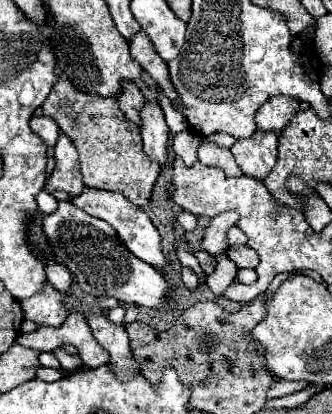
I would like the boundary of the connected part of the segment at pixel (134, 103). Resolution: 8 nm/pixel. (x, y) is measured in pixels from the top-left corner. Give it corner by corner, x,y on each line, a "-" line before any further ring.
123,84
123,96
119,96
117,100
119,100
119,108
123,110
125,118
135,122
137,126
141,126
139,112
145,106
145,98
143,98
141,90
135,84

